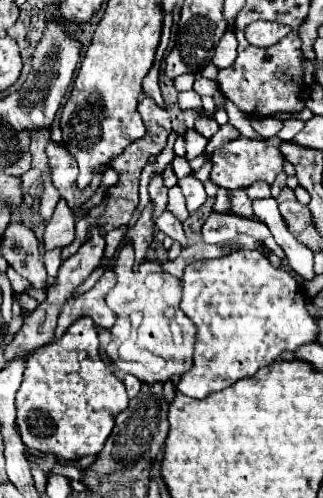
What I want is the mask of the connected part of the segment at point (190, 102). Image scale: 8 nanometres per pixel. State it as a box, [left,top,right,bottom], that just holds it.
[179,90,201,110]

